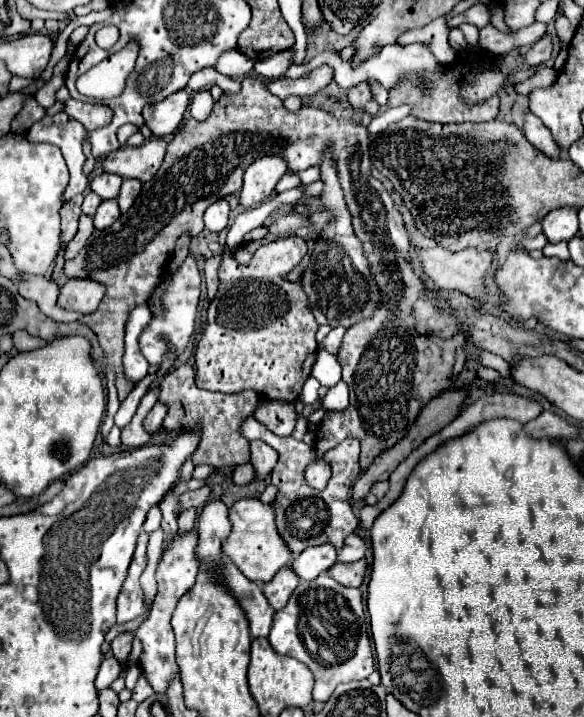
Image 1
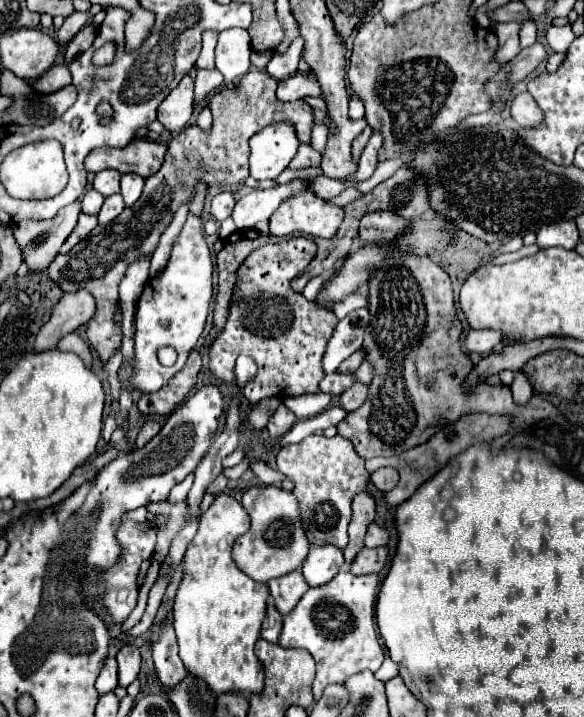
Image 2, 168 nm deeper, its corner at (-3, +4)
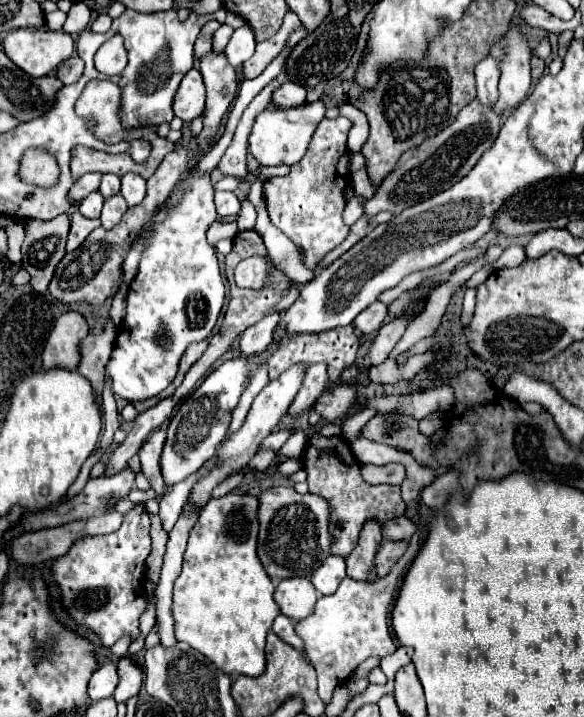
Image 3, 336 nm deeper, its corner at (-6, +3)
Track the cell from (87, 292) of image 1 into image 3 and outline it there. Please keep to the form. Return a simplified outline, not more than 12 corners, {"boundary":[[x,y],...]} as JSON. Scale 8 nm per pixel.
{"boundary":[[67,311],[43,349],[43,369],[75,371],[89,327]]}

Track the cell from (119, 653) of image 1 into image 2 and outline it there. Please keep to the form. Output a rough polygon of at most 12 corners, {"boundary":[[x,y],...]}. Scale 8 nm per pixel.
{"boundary":[[122,646],[118,684],[126,688],[140,672],[138,646]]}

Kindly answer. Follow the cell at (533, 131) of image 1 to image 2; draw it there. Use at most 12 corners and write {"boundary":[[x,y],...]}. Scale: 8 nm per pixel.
{"boundary":[[528,92],[514,96],[512,118],[538,128],[544,114]]}

